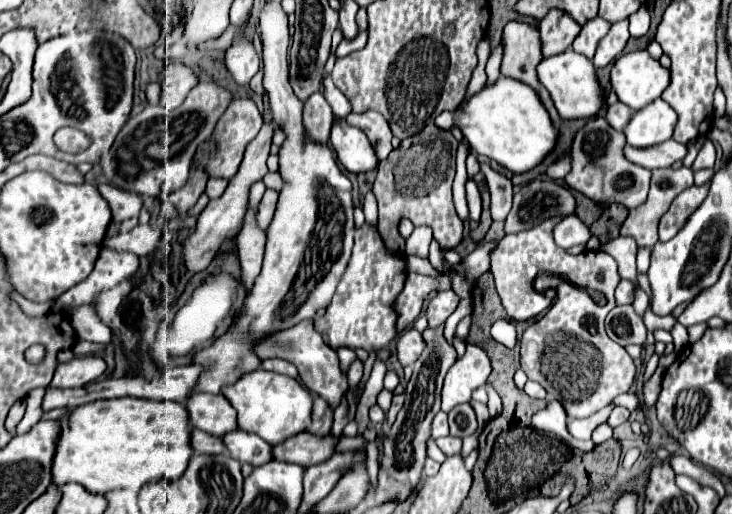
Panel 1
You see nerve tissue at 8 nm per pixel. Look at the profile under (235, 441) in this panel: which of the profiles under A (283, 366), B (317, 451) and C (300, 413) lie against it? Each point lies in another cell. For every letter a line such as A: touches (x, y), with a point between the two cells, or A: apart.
A: apart
B: touches (272, 452)
C: touches (257, 435)

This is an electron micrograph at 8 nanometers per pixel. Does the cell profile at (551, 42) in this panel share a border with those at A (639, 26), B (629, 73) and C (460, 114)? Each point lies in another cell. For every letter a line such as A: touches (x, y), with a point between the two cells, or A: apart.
A: apart
B: apart
C: apart

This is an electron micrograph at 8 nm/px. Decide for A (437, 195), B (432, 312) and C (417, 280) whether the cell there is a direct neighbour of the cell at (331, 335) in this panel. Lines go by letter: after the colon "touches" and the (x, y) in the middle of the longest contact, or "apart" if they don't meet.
A: touches (384, 242)
B: apart
C: touches (396, 302)

